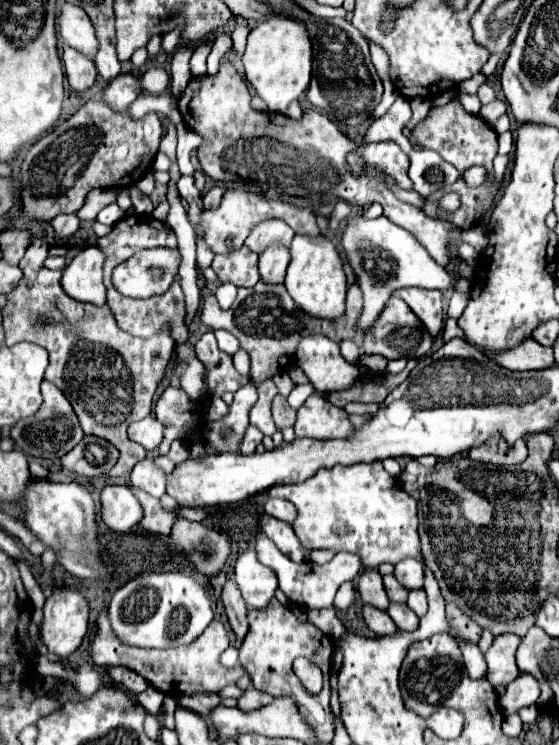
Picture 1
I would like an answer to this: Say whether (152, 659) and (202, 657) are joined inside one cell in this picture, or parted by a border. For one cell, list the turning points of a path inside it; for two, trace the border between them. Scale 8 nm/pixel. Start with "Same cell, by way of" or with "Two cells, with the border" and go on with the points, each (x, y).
Same cell, by way of (177, 662)

